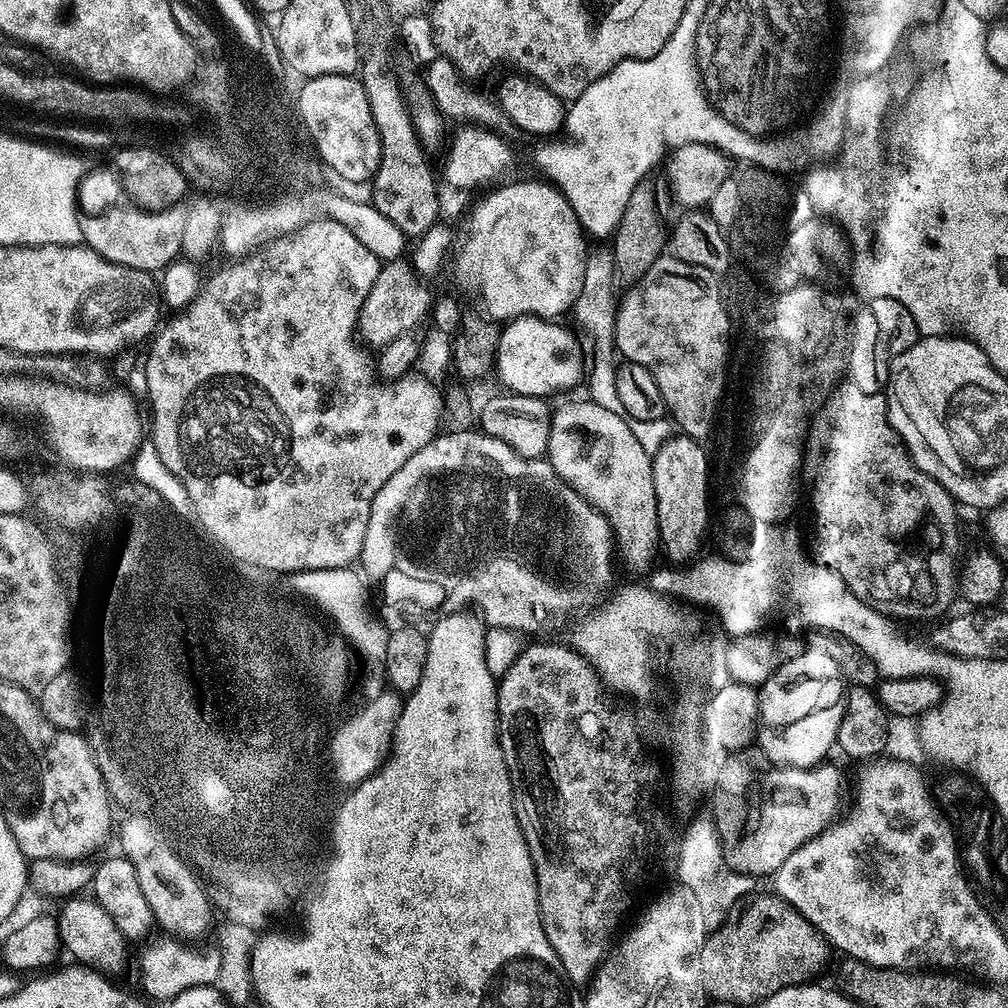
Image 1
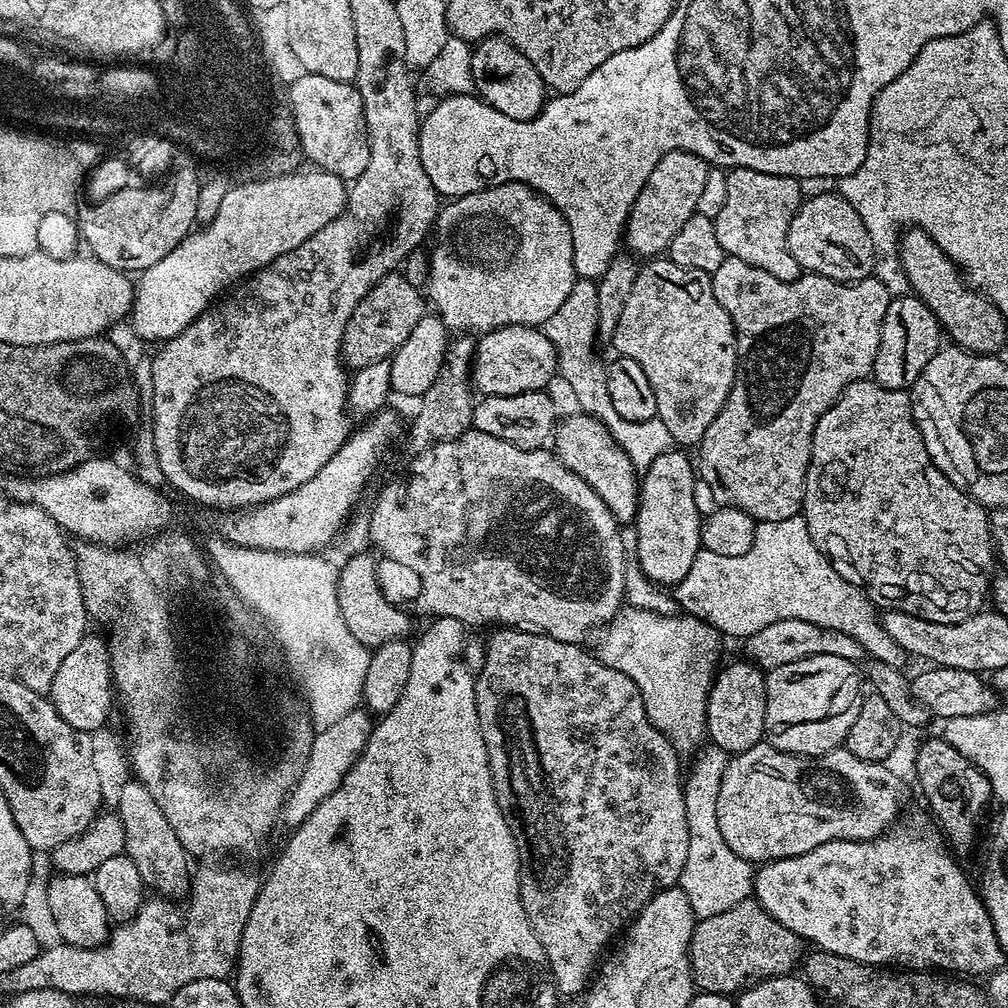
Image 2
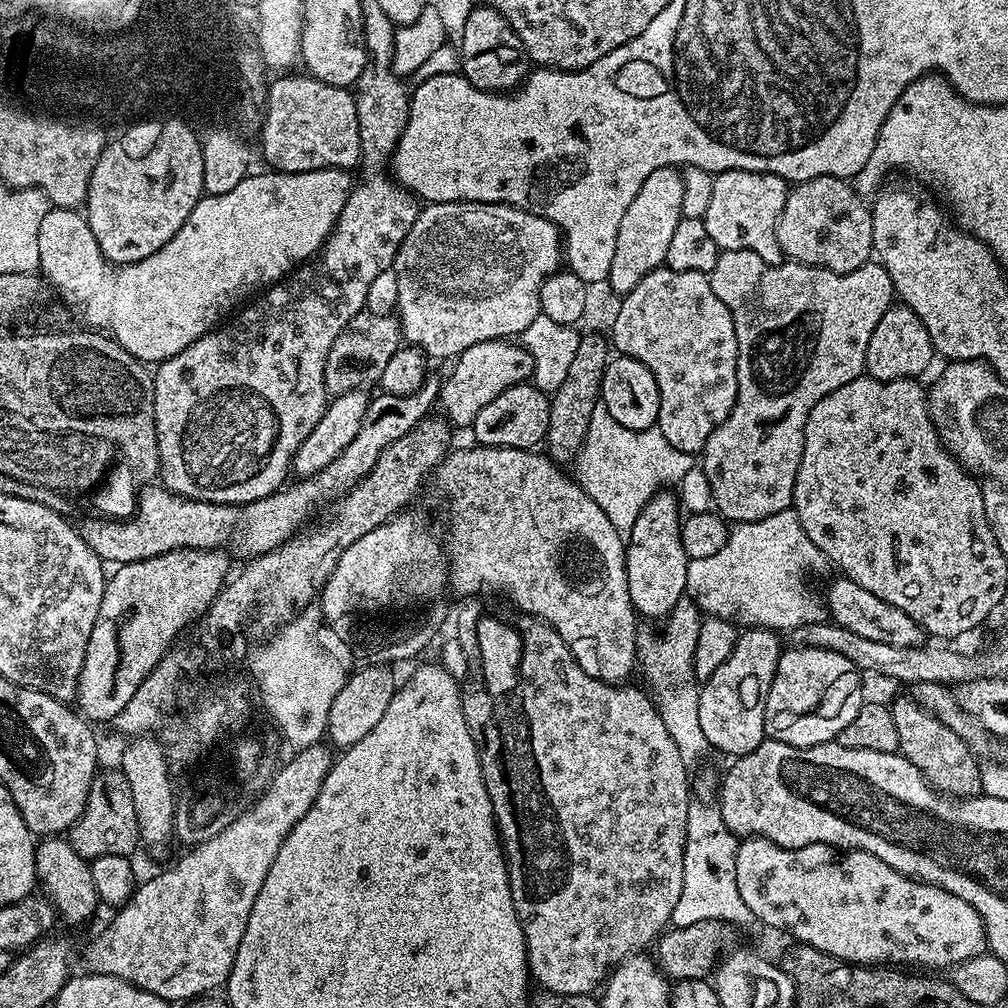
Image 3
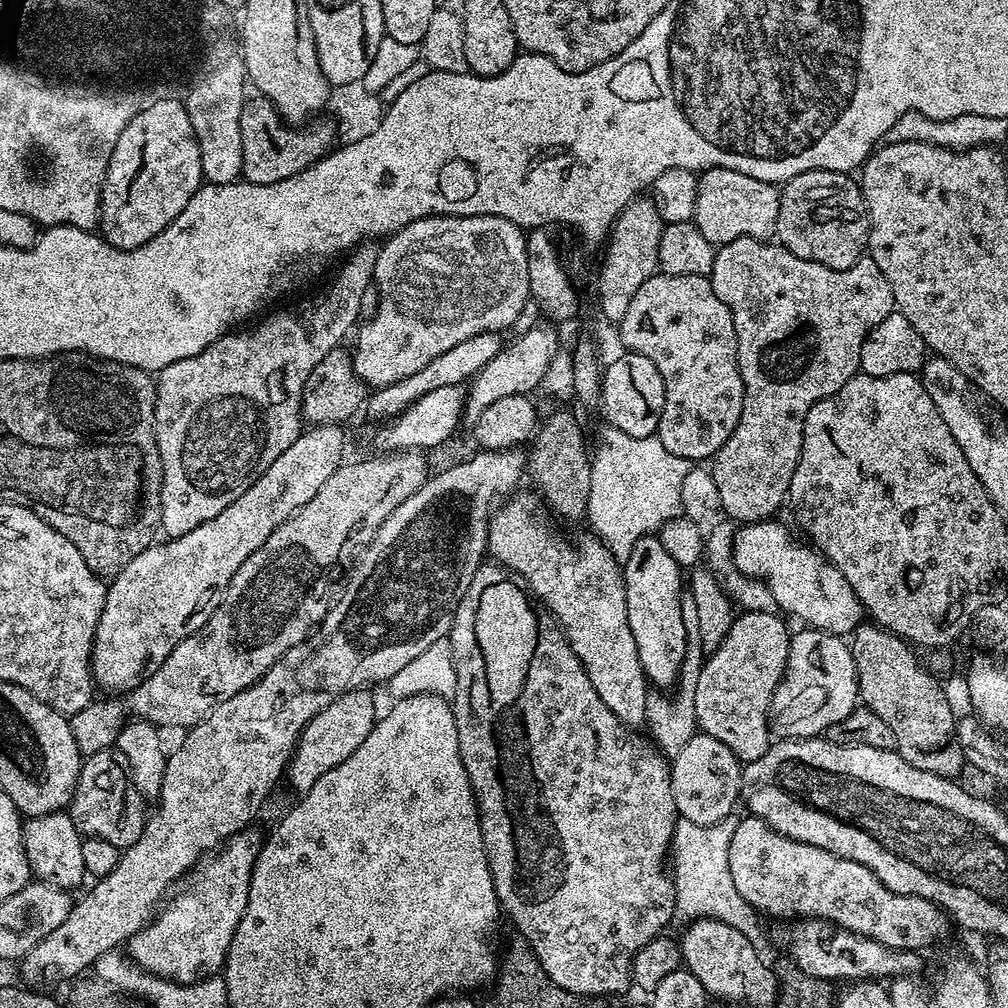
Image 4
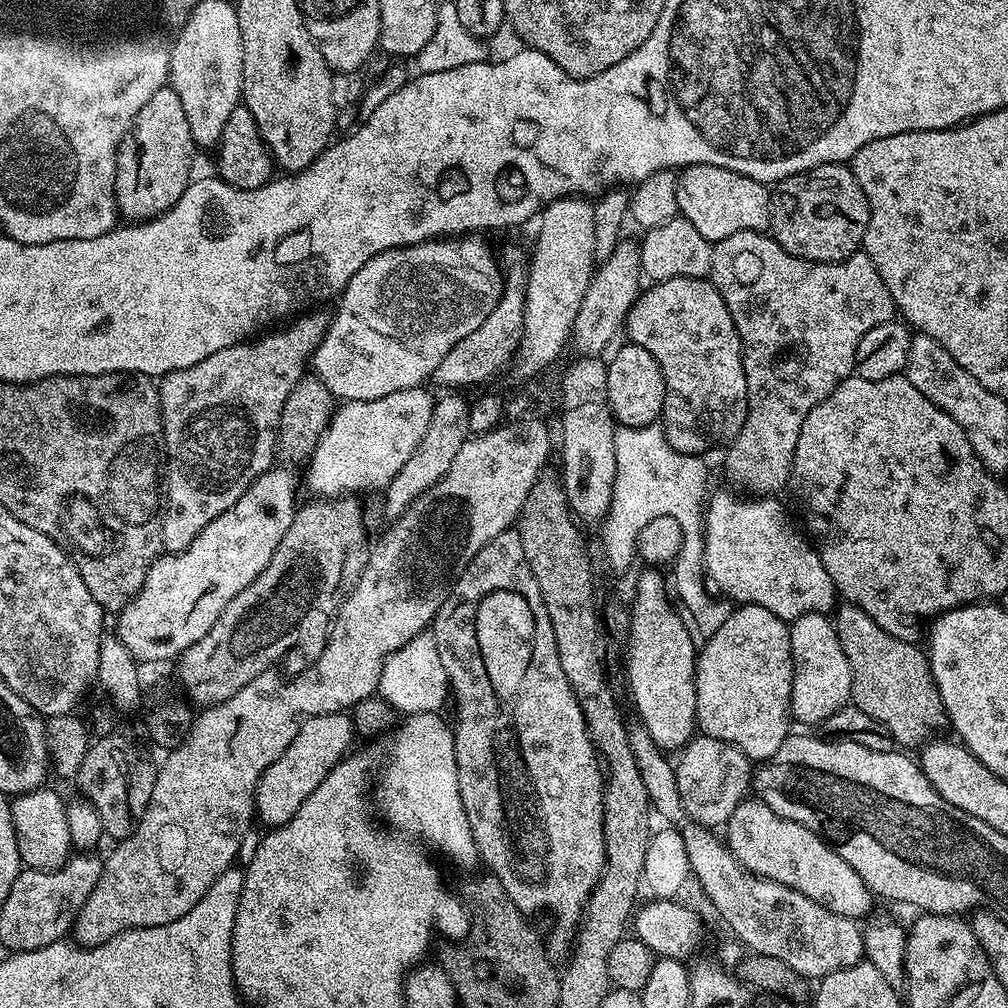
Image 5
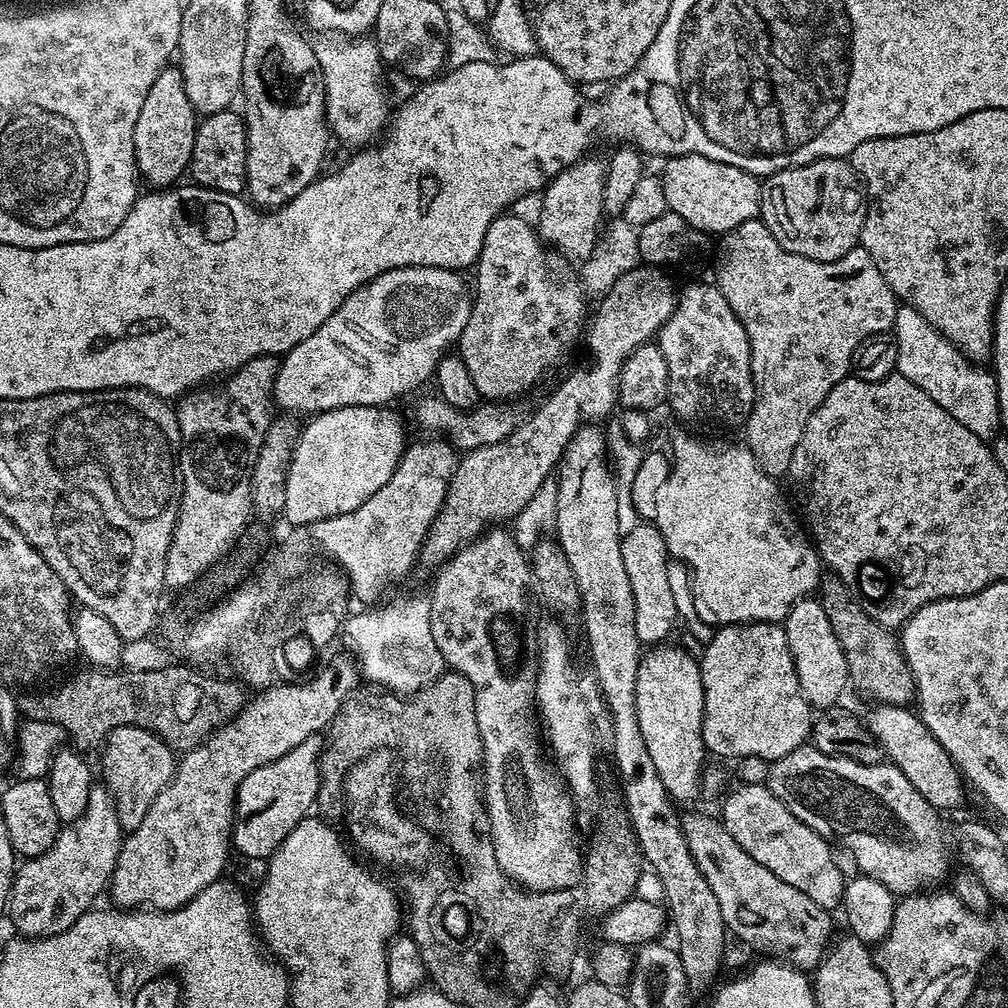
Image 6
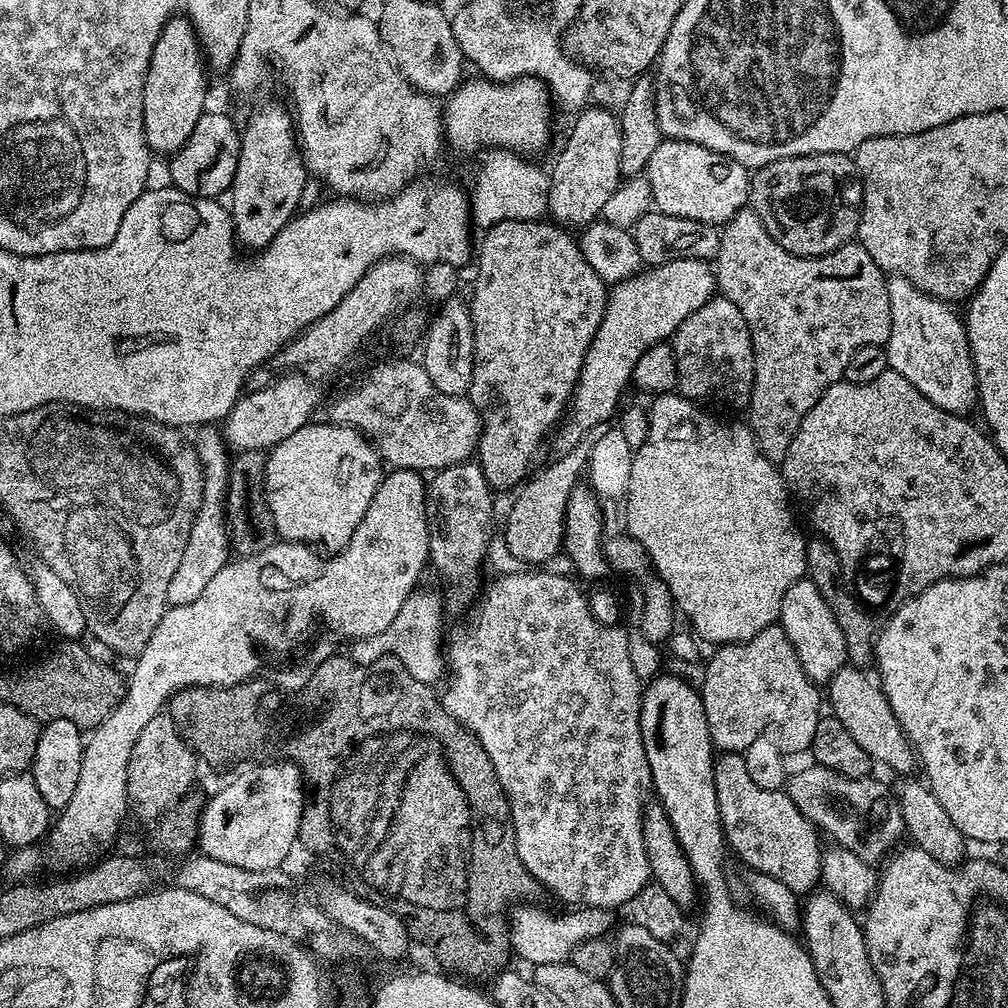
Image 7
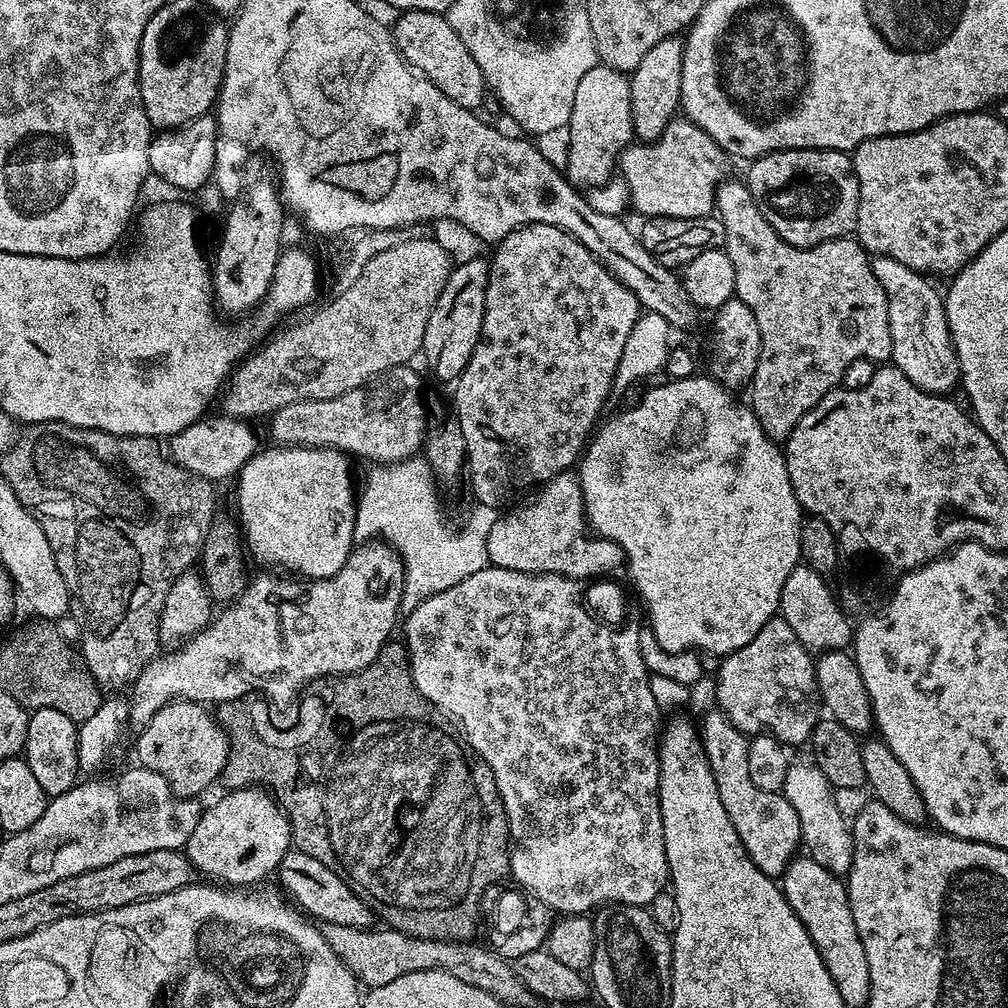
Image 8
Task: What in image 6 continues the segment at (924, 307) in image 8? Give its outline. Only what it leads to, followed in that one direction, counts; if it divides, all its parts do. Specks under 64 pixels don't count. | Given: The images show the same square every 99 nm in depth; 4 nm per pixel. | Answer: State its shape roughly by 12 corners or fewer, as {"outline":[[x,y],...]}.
{"outline":[[897,307],[896,372],[991,441],[996,377]]}

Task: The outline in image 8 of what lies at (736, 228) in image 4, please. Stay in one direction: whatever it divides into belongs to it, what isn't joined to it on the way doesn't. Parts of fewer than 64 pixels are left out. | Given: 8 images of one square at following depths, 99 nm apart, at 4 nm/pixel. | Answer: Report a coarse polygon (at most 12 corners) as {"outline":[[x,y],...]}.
{"outline":[[687,118],[618,172],[641,217],[713,215],[730,157]]}

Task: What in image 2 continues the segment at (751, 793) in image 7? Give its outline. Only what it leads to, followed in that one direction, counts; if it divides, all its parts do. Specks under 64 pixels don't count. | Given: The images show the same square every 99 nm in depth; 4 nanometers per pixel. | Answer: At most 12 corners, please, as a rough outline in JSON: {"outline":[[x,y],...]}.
{"outline":[[935,827],[759,865],[819,951],[987,978],[979,891]]}

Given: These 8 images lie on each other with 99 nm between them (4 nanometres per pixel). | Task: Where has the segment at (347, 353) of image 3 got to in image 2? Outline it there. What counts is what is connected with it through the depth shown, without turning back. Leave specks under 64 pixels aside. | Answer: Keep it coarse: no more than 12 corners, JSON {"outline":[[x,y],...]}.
{"outline":[[396,270],[354,306],[341,357],[349,369],[389,359],[425,316]]}

